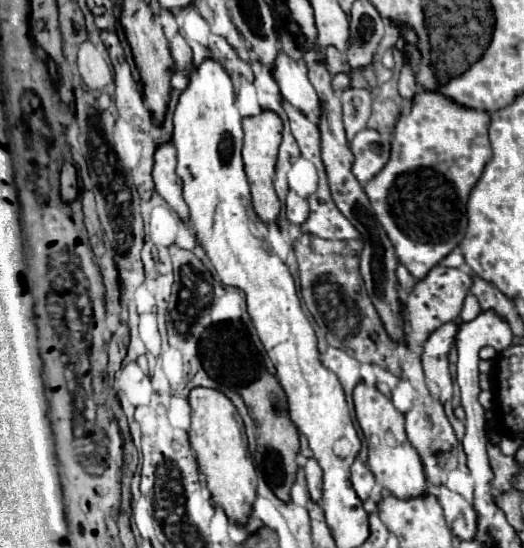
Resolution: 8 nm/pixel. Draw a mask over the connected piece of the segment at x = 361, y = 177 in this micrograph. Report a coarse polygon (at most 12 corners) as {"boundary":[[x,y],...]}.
{"boundary":[[359,131],[351,143],[353,175],[373,179],[389,161],[389,141]]}

